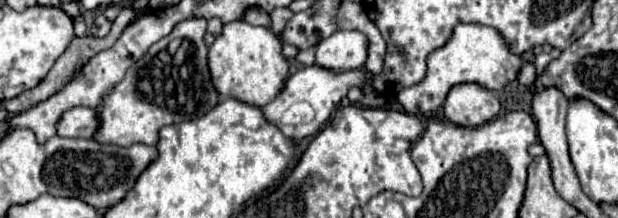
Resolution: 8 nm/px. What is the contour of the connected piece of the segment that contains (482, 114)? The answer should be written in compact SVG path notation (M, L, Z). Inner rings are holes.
M475 83L455 85L443 105L445 119L461 127L479 127L489 123L499 113L499 99L495 93Z

